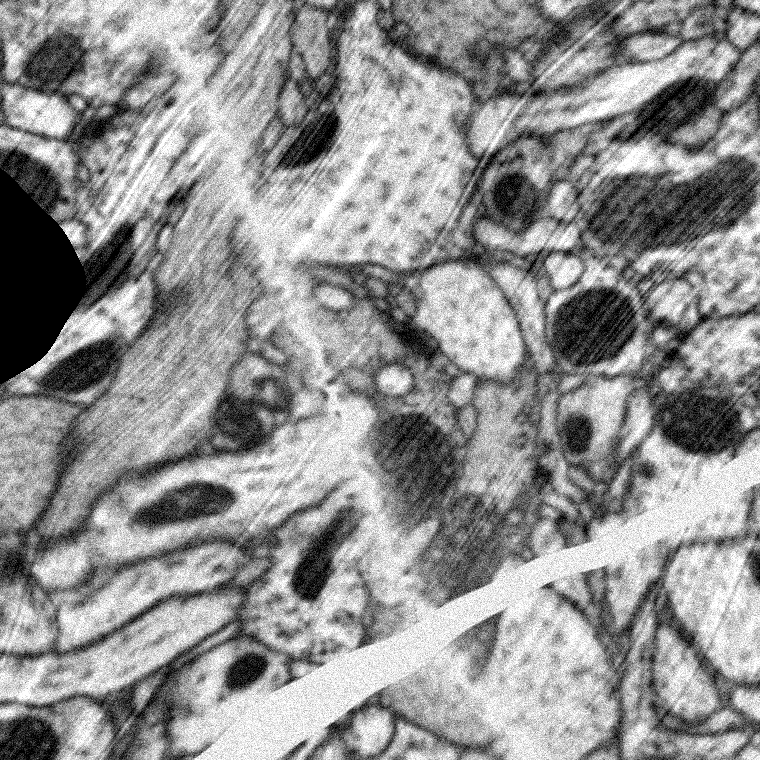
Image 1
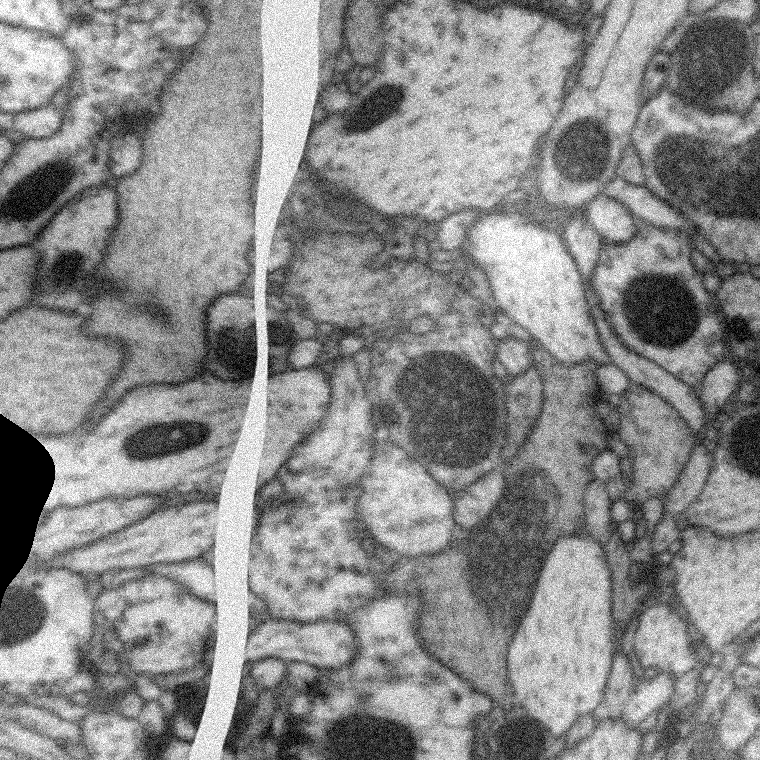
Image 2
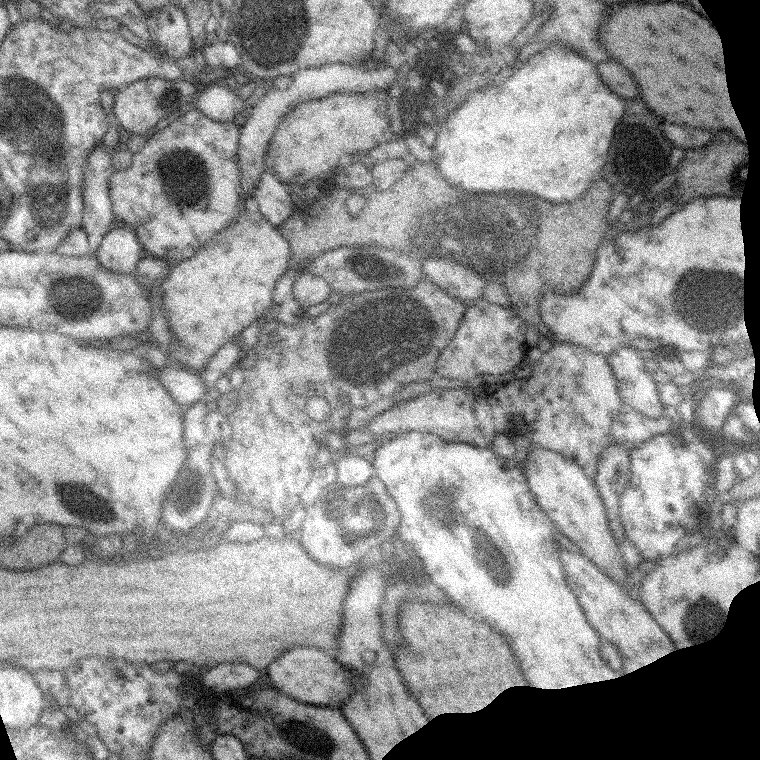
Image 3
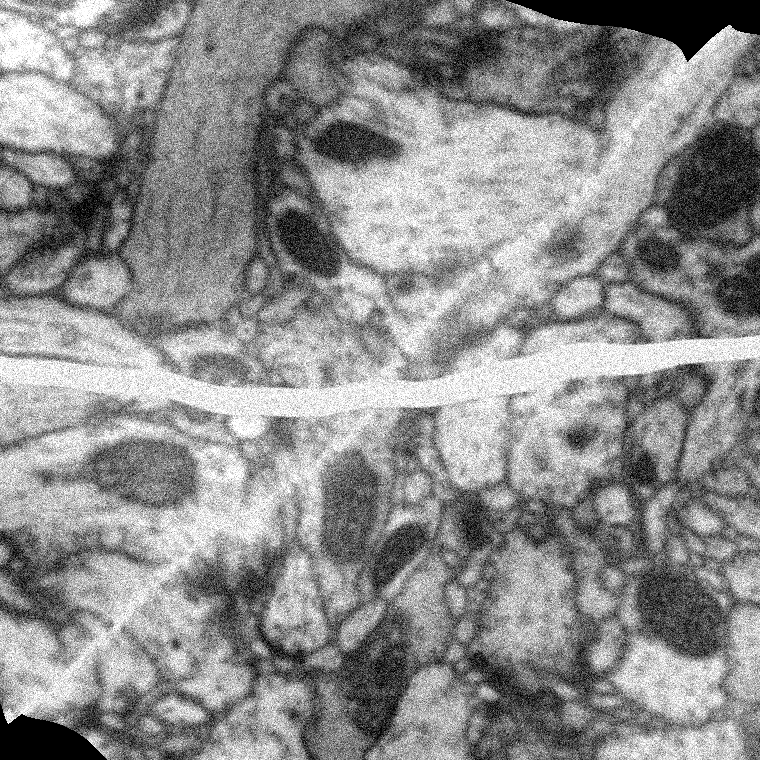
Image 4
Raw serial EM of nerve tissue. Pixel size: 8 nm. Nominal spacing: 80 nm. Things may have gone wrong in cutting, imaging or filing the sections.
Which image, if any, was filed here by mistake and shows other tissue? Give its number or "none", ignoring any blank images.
none

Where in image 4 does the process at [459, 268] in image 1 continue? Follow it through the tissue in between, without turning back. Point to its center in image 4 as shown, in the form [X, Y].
[471, 426]

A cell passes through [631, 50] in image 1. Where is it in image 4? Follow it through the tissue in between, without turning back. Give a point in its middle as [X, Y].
[750, 97]

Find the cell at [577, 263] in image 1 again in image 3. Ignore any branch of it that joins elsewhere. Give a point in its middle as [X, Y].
[120, 249]

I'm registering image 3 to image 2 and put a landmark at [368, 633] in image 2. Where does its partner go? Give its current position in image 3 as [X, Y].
[600, 334]

